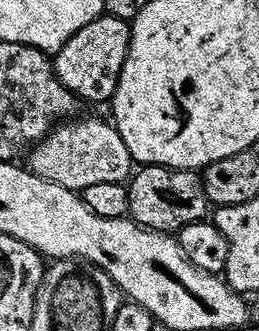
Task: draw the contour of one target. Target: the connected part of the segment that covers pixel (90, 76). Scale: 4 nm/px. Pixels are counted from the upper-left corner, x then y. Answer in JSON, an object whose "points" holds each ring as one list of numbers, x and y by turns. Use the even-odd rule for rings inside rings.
{"points":[[103,16,69,40,54,58,58,81,77,99,107,103,114,96,122,68,128,59,132,28,127,21]]}

